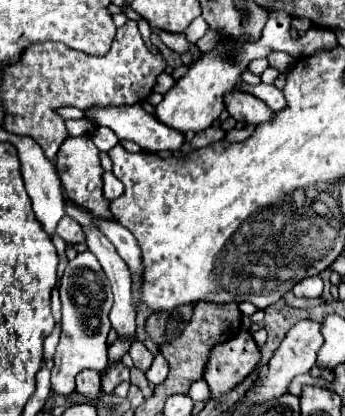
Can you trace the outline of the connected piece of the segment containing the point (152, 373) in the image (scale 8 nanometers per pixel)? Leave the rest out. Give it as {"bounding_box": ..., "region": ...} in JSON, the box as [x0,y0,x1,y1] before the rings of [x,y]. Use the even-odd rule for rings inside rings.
{"bounding_box":[146,354,168,384],"region":[[[158,354],[158,356],[154,358],[154,362],[152,362],[152,366],[148,368],[146,378],[148,378],[152,384],[162,384],[162,382],[166,380],[166,376],[168,376],[168,362],[166,362],[166,358],[164,358],[162,354]]]}

